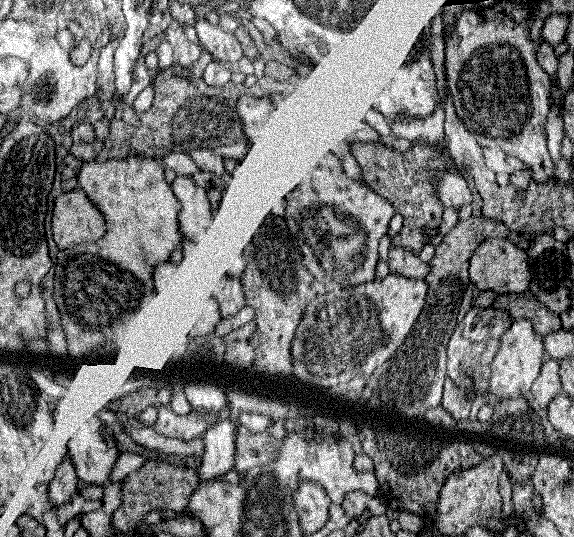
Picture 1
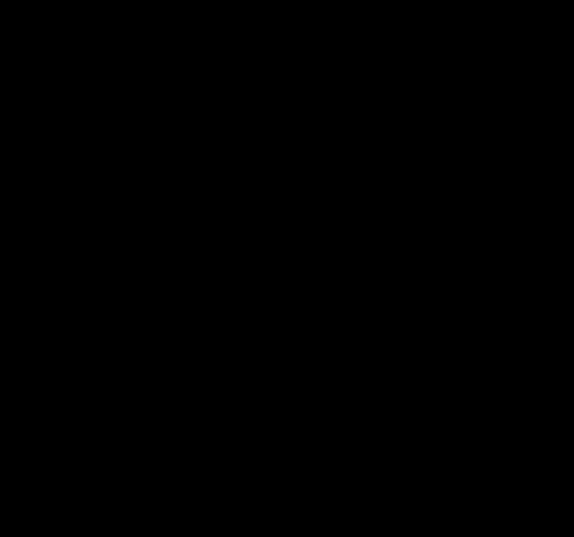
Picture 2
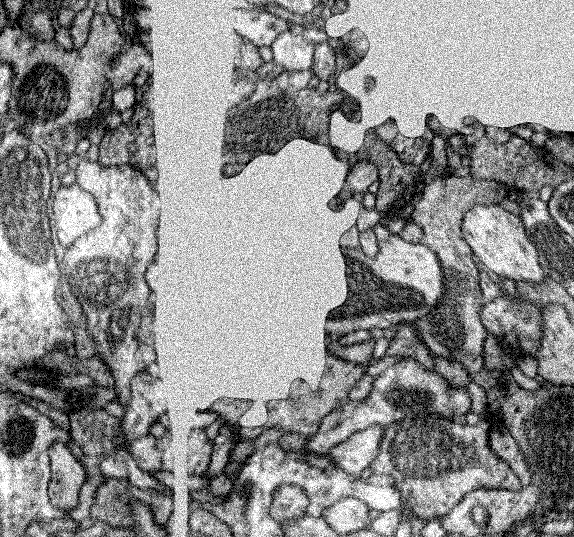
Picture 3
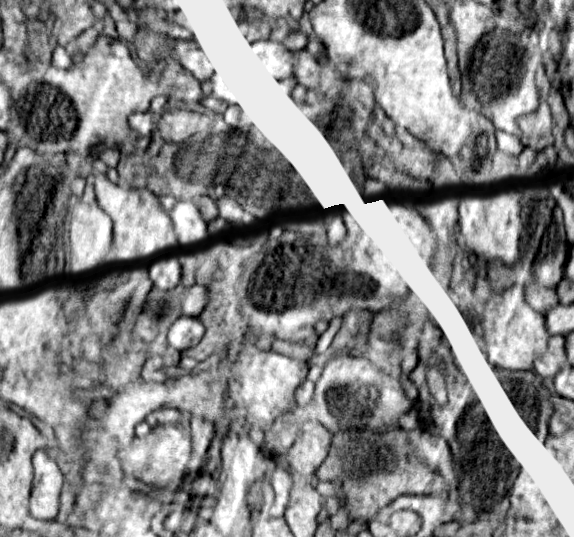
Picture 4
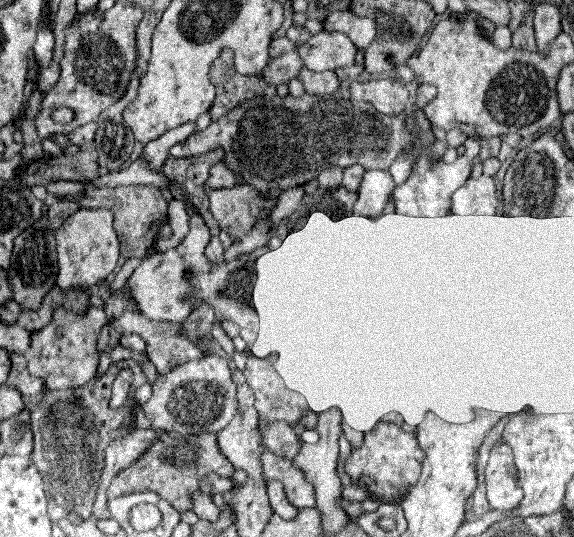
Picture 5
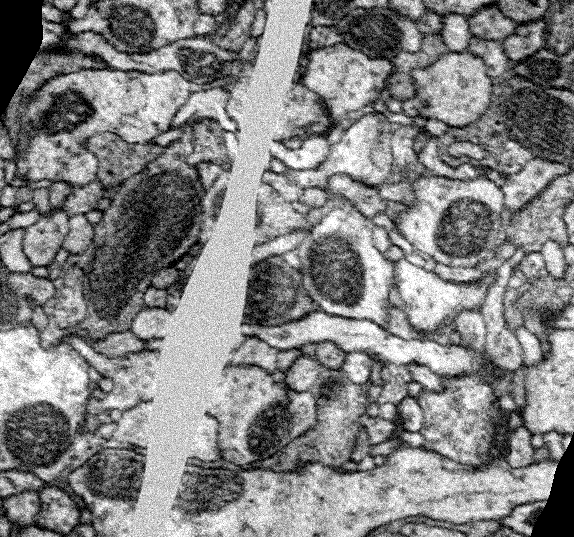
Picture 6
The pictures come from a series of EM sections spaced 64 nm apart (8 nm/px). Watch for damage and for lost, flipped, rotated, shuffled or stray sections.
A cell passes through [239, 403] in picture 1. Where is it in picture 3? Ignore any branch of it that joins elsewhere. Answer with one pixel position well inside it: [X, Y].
[295, 390]

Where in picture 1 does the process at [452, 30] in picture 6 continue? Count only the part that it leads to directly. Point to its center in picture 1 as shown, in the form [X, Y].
[561, 344]

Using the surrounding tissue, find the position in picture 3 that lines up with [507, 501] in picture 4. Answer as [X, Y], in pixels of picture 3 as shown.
[573, 503]

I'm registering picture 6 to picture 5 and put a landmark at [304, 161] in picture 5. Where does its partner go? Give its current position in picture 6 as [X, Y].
[158, 248]

